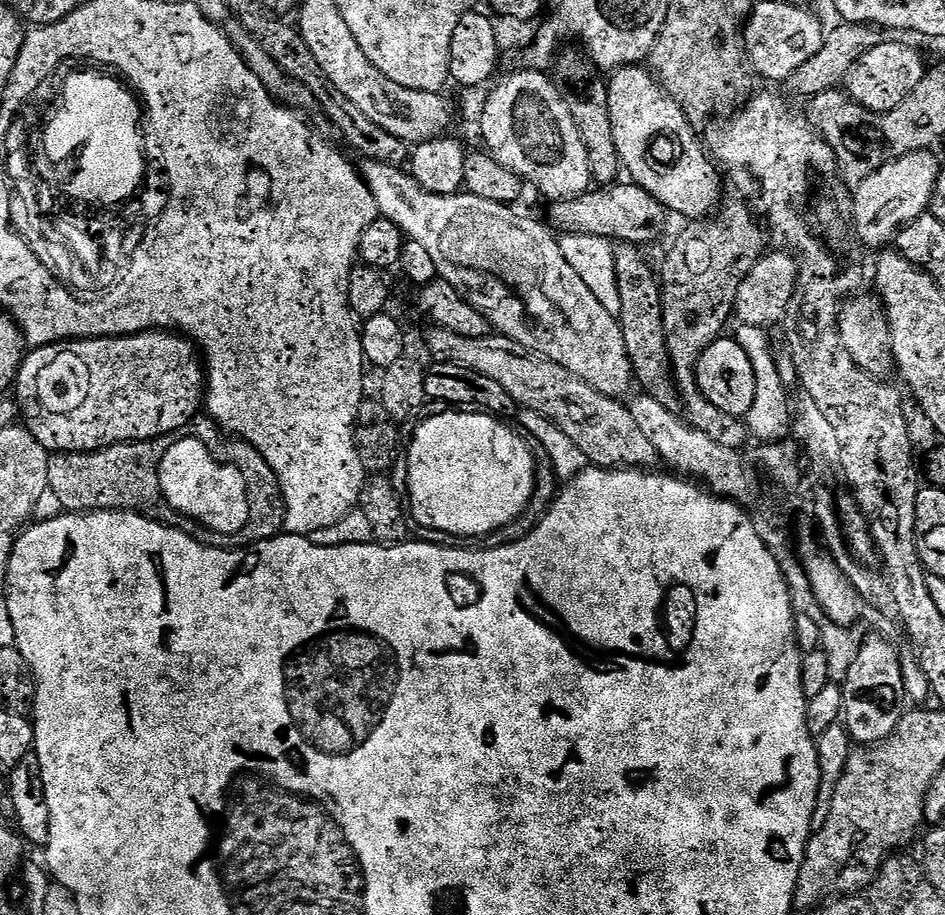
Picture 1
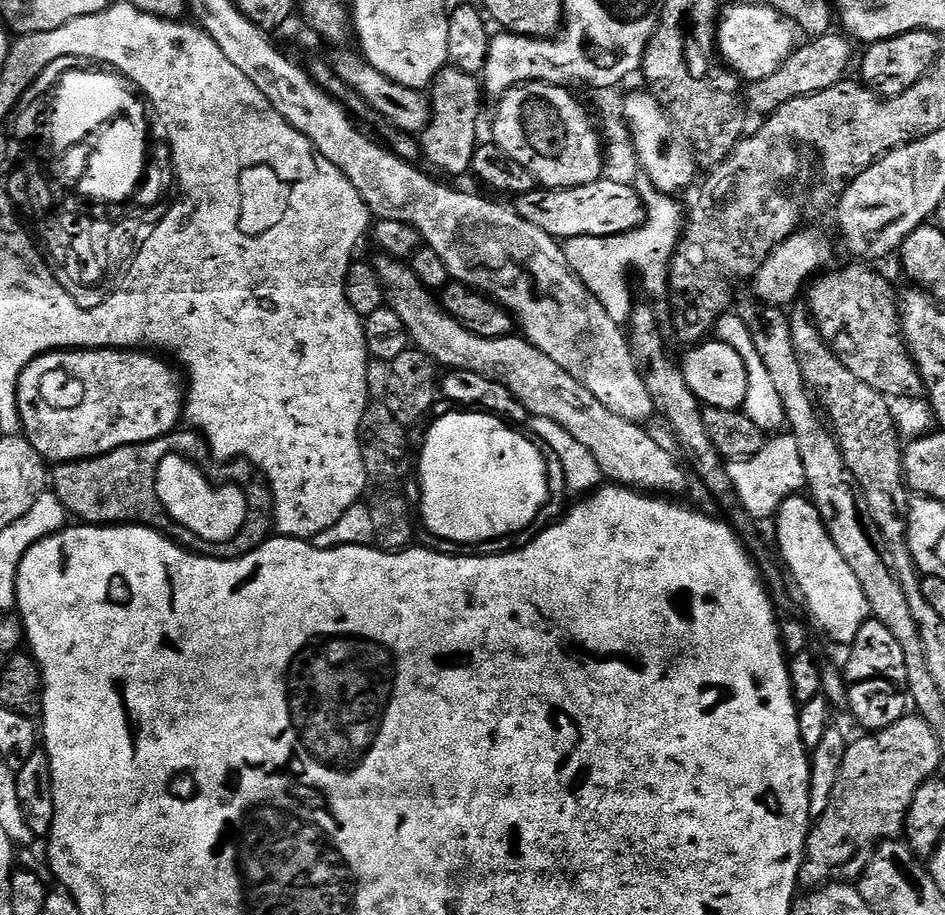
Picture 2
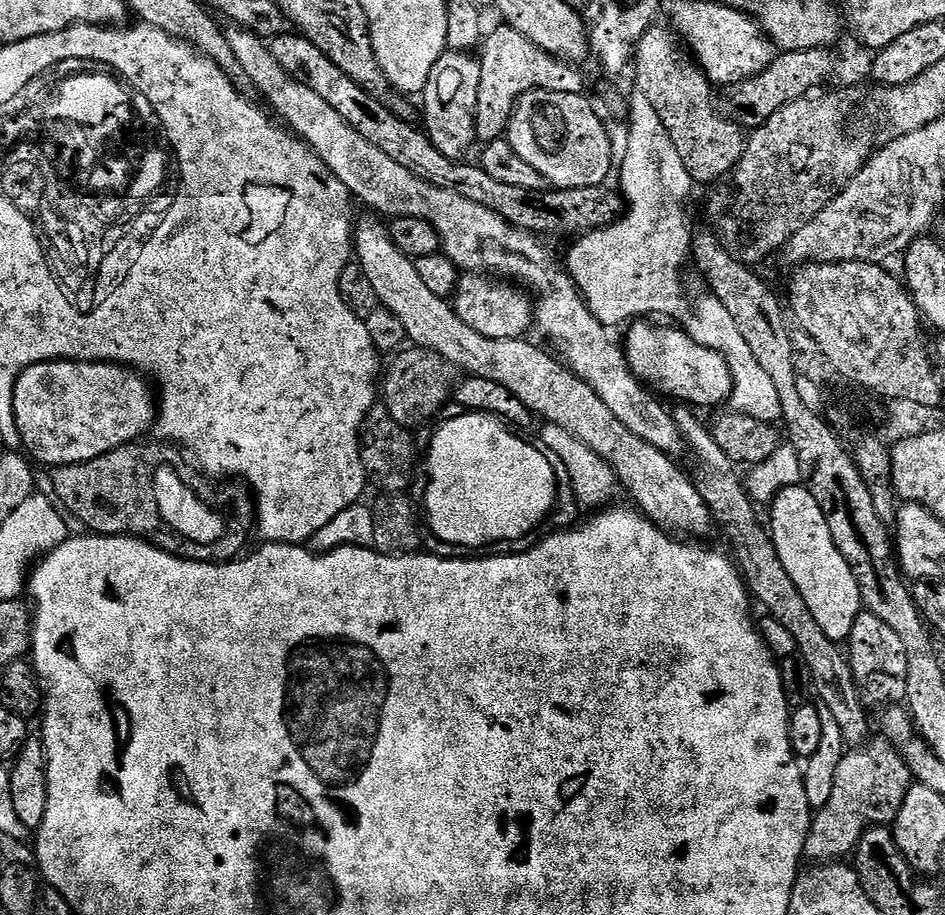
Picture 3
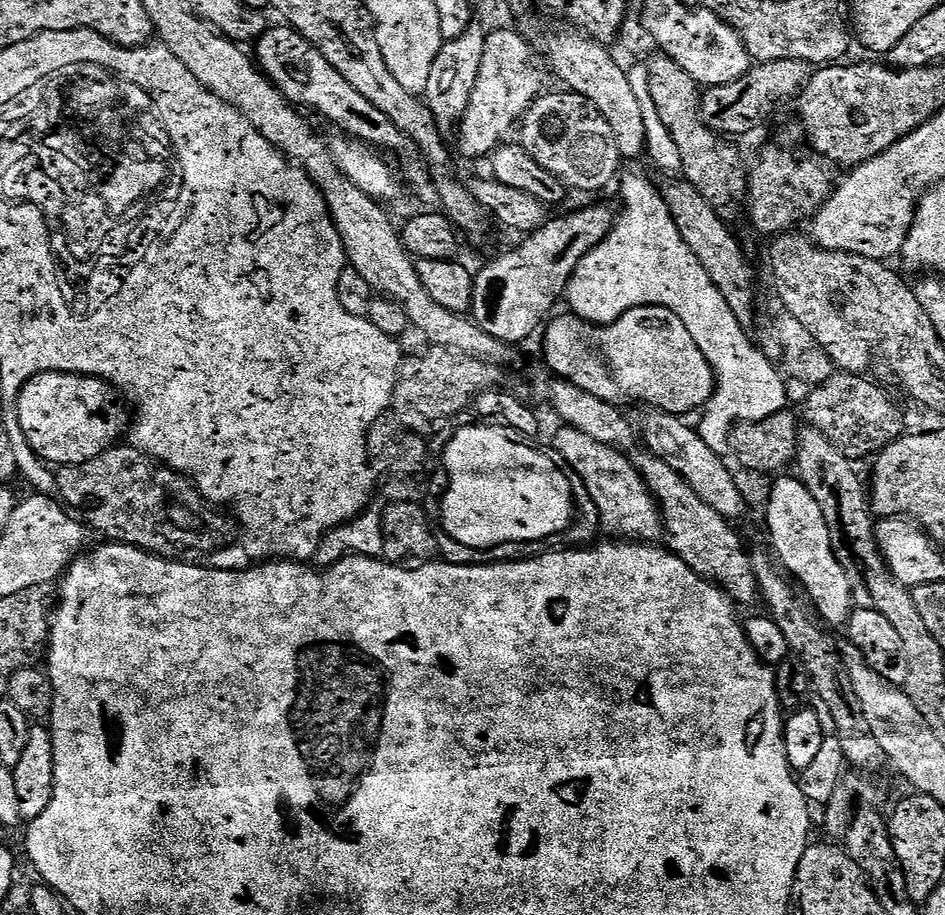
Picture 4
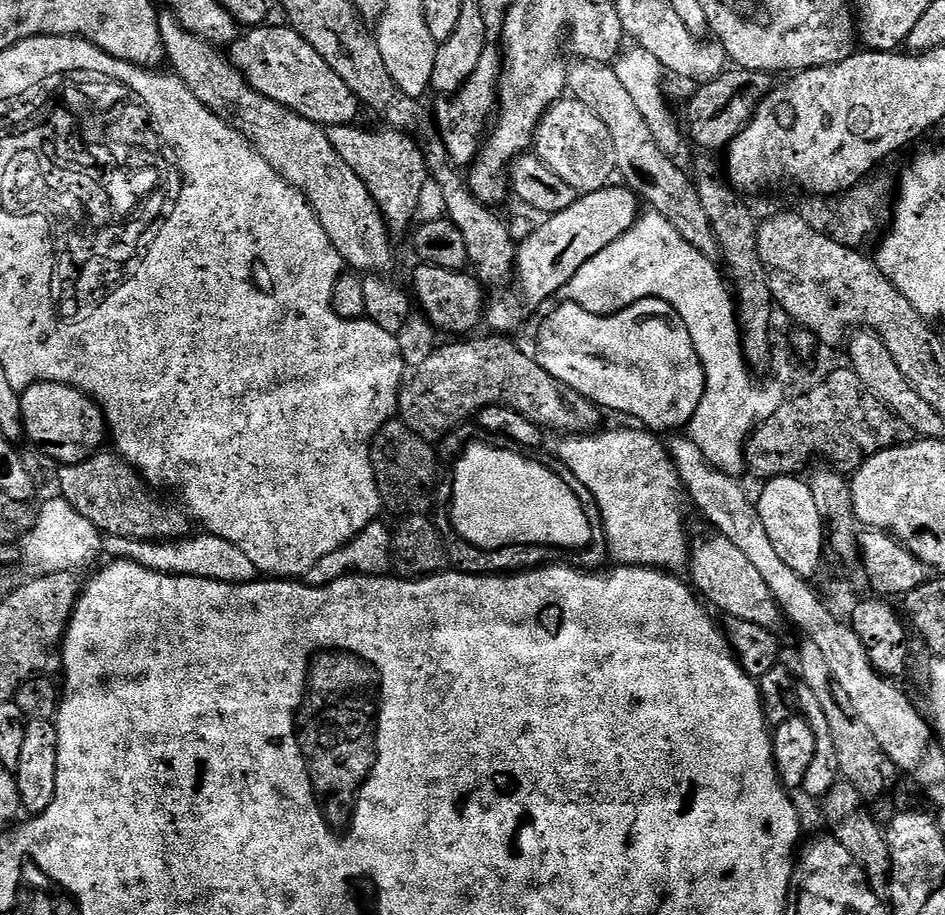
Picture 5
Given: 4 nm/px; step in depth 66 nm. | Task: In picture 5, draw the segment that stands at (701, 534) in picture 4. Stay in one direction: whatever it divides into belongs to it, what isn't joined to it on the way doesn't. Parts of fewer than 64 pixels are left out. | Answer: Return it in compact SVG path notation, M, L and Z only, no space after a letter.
M719 534L711 535L698 541L696 548L694 544L686 565L687 571L692 571L690 580L695 591L717 613L725 612L725 617L742 622L754 622L754 626L779 629L782 613L762 574L750 562L750 558L746 558L746 554L742 554L742 550L738 550L738 546L730 542L730 538Z

